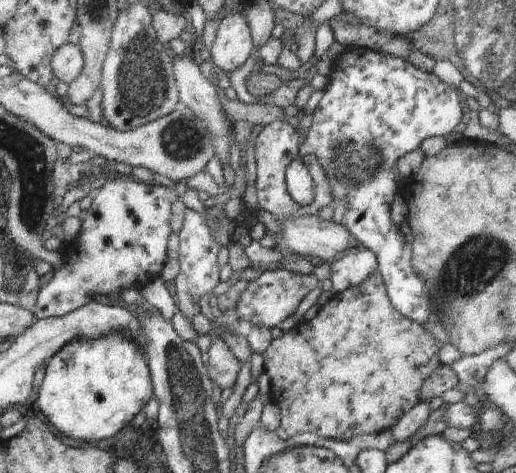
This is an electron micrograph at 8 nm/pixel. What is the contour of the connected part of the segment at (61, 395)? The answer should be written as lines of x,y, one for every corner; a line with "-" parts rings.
125,333
95,339
78,337
64,344
46,364
37,408
63,436
99,442
119,434
153,397
152,378
143,350

